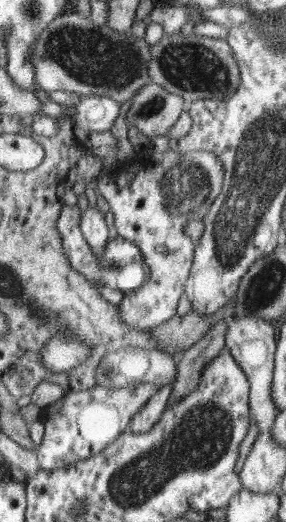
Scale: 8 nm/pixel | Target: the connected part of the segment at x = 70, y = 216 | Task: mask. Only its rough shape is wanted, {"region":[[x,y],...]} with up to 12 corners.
{"region":[[78,206],[56,229],[72,267],[93,286],[124,294],[151,276],[139,246],[119,235],[94,256]]}

